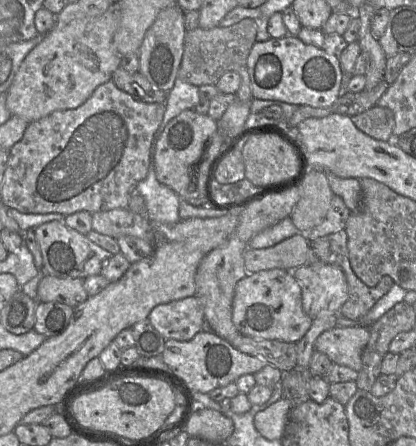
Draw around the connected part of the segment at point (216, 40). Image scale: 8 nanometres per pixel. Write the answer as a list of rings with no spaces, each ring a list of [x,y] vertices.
[[[248,18],[229,27],[196,28],[192,31],[186,31],[178,78],[200,87],[203,85],[216,85],[224,73],[234,71],[241,78],[240,88],[235,94],[236,99],[241,102],[251,102],[253,96],[247,59],[253,45],[257,42],[256,35],[256,23]]]

